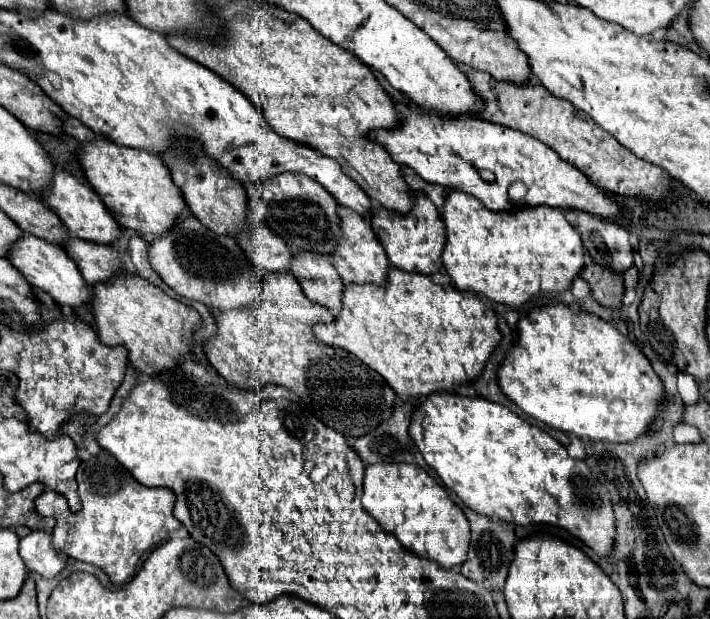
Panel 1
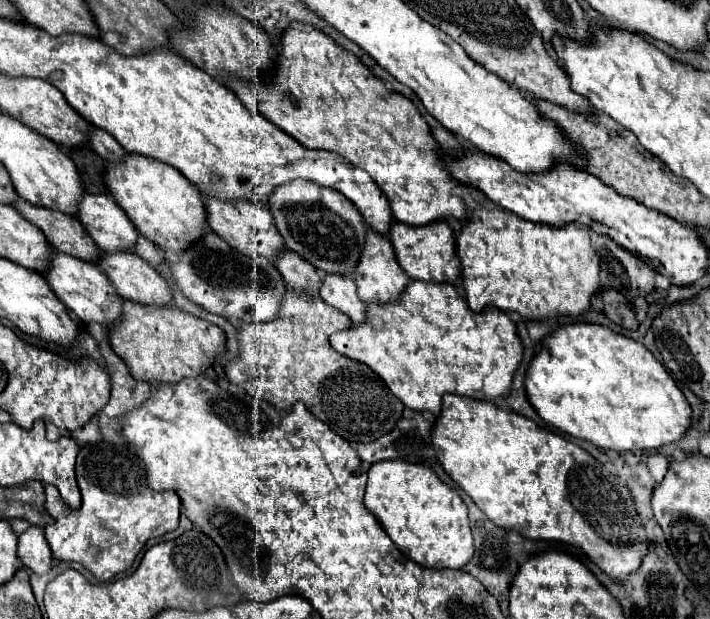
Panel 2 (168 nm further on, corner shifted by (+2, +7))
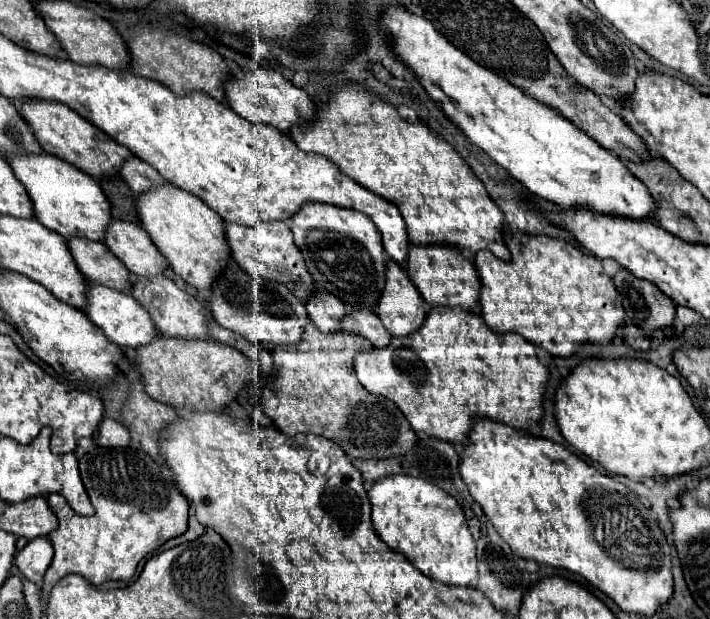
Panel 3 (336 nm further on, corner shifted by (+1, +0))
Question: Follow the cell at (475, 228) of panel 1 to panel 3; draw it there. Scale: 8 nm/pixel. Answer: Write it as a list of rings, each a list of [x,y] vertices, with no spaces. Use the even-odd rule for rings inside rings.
[[[508,234],[506,246],[512,252],[510,262],[494,258],[492,252],[476,254],[476,270],[482,282],[480,308],[482,318],[486,320],[490,330],[498,334],[516,332],[532,344],[548,350],[552,356],[560,358],[574,356],[580,344],[610,344],[618,336],[620,326],[626,324],[626,314],[622,302],[618,302],[618,290],[614,288],[612,278],[604,272],[602,262],[596,256],[584,254],[584,250],[580,250],[572,242],[544,234]]]

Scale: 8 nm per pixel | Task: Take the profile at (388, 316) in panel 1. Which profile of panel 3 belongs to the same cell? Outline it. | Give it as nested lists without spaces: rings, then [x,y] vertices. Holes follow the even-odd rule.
[[[460,306],[432,308],[426,316],[424,326],[410,334],[408,340],[412,348],[394,350],[388,346],[384,350],[374,348],[370,352],[356,354],[356,374],[368,392],[392,400],[402,410],[416,434],[426,434],[430,438],[468,446],[472,418],[488,418],[516,430],[526,430],[540,422],[544,412],[542,400],[550,372],[538,360],[536,348],[530,342],[516,342],[514,336],[498,336],[488,328],[482,316]]]

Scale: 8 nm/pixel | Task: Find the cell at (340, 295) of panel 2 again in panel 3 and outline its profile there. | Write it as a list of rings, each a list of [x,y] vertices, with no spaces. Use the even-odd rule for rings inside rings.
[[[354,308],[344,320],[342,320],[344,332],[356,332],[358,336],[370,340],[376,348],[390,346],[390,332],[386,332],[382,320],[372,314],[368,308]]]

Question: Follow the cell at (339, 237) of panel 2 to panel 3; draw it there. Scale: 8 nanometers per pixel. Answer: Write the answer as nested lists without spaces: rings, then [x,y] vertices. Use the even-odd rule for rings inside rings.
[[[308,202],[304,204],[290,220],[290,230],[294,234],[296,246],[302,250],[306,258],[306,266],[310,274],[316,278],[316,282],[330,294],[338,296],[344,304],[352,308],[370,308],[376,312],[374,304],[378,304],[378,296],[382,296],[382,288],[386,284],[386,254],[382,248],[382,236],[378,236],[378,228],[374,228],[372,220],[366,220],[362,212],[348,210],[348,208],[338,208],[330,204],[314,204]]]

